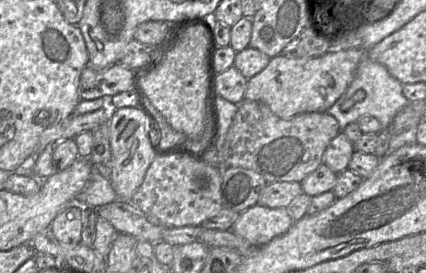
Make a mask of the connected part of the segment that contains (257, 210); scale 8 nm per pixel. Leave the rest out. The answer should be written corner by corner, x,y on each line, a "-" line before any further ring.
256,204
241,212
230,230
253,246
262,246
286,233
293,223
286,208
269,208

